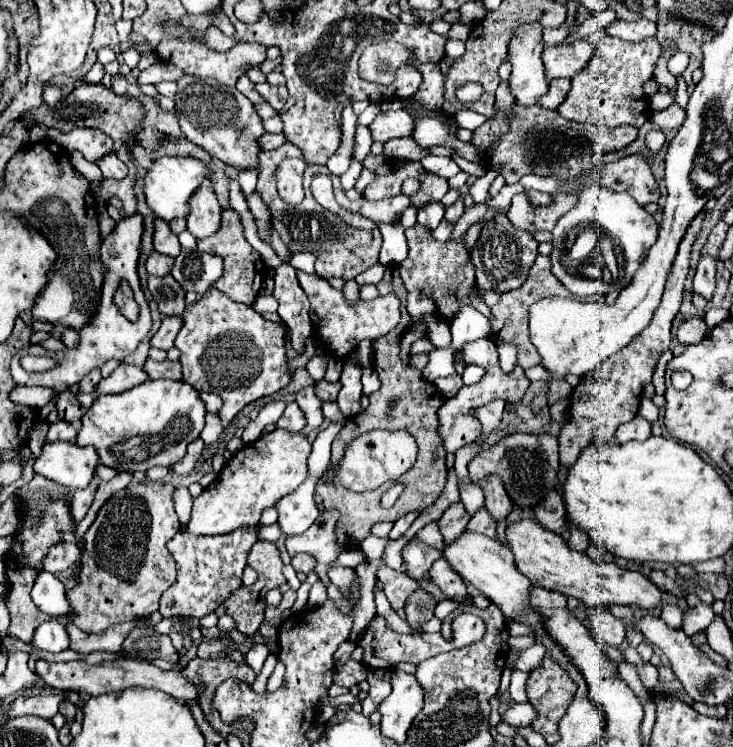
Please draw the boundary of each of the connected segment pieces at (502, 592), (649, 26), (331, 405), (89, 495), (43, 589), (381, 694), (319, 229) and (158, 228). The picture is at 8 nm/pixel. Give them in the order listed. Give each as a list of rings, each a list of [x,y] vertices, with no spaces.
[[[465,531],[455,543],[445,547],[443,557],[463,579],[471,581],[493,605],[497,605],[509,621],[517,619],[523,611],[533,609],[531,605],[533,581],[525,579],[525,575],[517,571],[517,565],[513,563],[513,553],[507,547],[503,547],[499,541],[493,541],[479,533]]]
[[[639,19],[635,23],[629,21],[613,21],[607,27],[607,33],[611,37],[619,37],[623,41],[631,41],[631,43],[639,43],[645,39],[653,39],[657,35],[657,25],[649,19]]]
[[[325,401],[323,403],[323,417],[327,417],[329,421],[339,421],[341,417],[341,409],[335,401]]]
[[[95,475],[93,481],[89,483],[89,487],[77,489],[77,491],[73,493],[71,503],[69,503],[69,513],[71,513],[71,517],[73,517],[73,523],[79,523],[79,521],[85,517],[87,509],[89,509],[91,503],[93,503],[93,497],[95,497],[97,487],[99,487],[99,477]]]
[[[41,571],[37,575],[31,597],[33,597],[33,603],[47,615],[59,617],[59,615],[69,613],[69,605],[65,599],[65,587],[53,573]]]
[[[371,671],[367,673],[369,693],[363,701],[363,713],[371,715],[375,707],[391,693],[391,671]]]
[[[285,143],[279,149],[273,151],[263,151],[259,155],[259,163],[261,163],[261,173],[259,173],[259,183],[257,183],[257,193],[261,195],[263,203],[269,207],[271,211],[271,219],[273,219],[273,227],[275,231],[281,235],[281,239],[285,239],[285,245],[289,247],[289,251],[301,253],[301,251],[309,251],[317,257],[315,261],[315,273],[317,275],[327,275],[327,279],[331,277],[341,277],[345,281],[355,279],[359,273],[367,271],[369,267],[379,263],[379,249],[381,249],[381,233],[377,229],[373,231],[361,231],[355,229],[351,225],[347,225],[345,221],[341,221],[339,215],[331,213],[329,209],[321,207],[315,197],[311,195],[311,191],[307,189],[307,197],[303,199],[303,203],[299,205],[287,205],[277,189],[275,189],[275,171],[281,165],[281,161],[287,155],[301,155],[299,147],[293,147],[293,143]]]
[[[163,219],[155,221],[155,237],[153,237],[153,245],[157,253],[169,255],[169,257],[177,257],[181,251],[181,243],[179,237],[171,231],[169,223]]]

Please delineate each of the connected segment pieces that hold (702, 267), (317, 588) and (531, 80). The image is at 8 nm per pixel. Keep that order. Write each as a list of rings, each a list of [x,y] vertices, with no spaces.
[[[701,257],[693,279],[693,293],[699,293],[707,301],[711,301],[715,293],[715,259]]]
[[[317,581],[309,591],[309,607],[319,607],[327,599],[327,589],[321,581]]]
[[[537,23],[523,25],[509,45],[509,61],[513,63],[509,91],[519,107],[531,107],[547,93],[547,79],[541,61],[541,31],[543,27]]]

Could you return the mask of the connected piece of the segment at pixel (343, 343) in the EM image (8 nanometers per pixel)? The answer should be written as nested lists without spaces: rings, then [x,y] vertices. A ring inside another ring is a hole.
[[[297,271],[297,279],[303,287],[303,291],[309,297],[311,303],[311,321],[315,325],[315,333],[323,339],[325,347],[331,351],[335,357],[343,357],[351,353],[359,341],[363,339],[377,339],[385,333],[389,333],[393,327],[399,323],[399,305],[401,301],[397,295],[387,295],[387,297],[377,297],[373,301],[359,301],[357,305],[347,305],[343,299],[343,293],[333,289],[325,279],[309,273]]]

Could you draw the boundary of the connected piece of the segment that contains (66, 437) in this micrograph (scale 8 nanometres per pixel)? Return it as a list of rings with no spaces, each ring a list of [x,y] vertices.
[[[57,421],[49,427],[49,433],[47,433],[47,441],[71,441],[75,439],[75,429],[65,423],[65,421]]]

